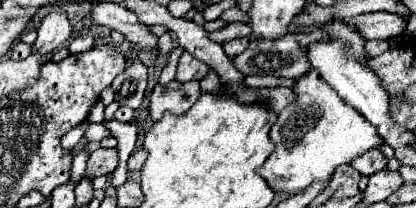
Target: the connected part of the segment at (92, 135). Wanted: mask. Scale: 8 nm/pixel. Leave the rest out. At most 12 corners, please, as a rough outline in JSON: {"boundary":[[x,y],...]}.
{"boundary":[[91,124],[85,130],[83,140],[101,140],[111,132],[105,124]]}

